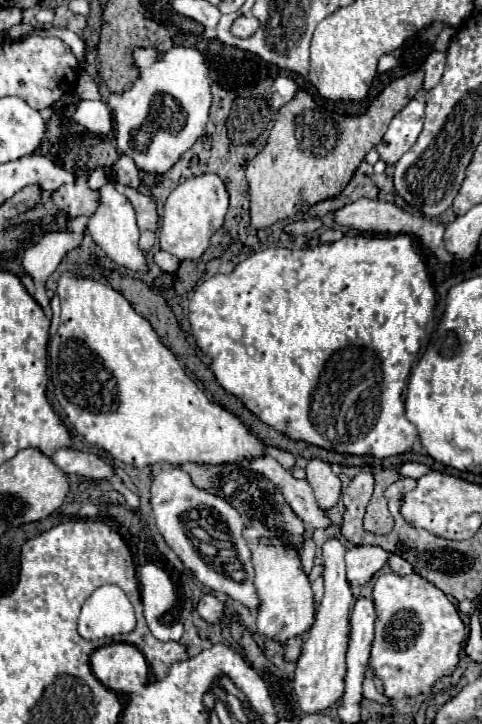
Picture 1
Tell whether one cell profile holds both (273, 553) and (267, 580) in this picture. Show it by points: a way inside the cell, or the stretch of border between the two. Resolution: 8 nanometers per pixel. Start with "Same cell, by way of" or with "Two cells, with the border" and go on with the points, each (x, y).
Same cell, by way of (265, 566)

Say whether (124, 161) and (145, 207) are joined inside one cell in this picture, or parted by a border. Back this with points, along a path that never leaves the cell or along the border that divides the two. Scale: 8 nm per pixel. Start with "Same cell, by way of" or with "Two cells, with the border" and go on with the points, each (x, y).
Two cells, with the border (112, 181), (118, 181), (119, 183), (123, 183), (128, 187), (140, 188)

